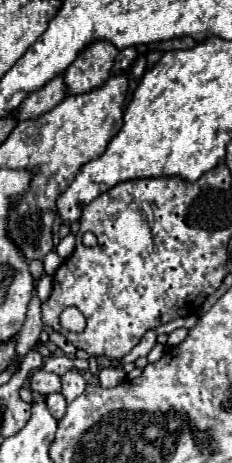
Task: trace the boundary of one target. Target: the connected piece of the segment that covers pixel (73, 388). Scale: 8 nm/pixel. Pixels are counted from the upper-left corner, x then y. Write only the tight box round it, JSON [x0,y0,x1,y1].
[62,370,86,402]

